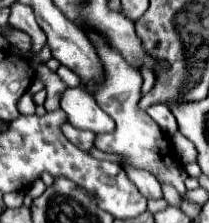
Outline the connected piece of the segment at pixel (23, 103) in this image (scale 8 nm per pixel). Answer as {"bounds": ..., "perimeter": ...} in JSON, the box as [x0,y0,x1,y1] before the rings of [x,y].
{"bounds":[18,92,36,115],"perimeter":[[[26,92],[18,101],[18,110],[21,115],[31,115],[35,114],[36,105],[32,101],[32,95],[29,92]]]}

